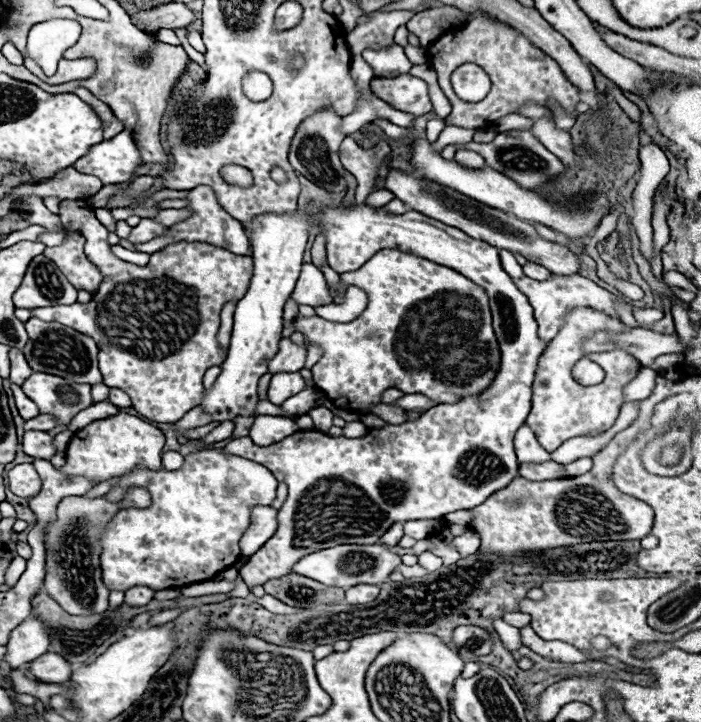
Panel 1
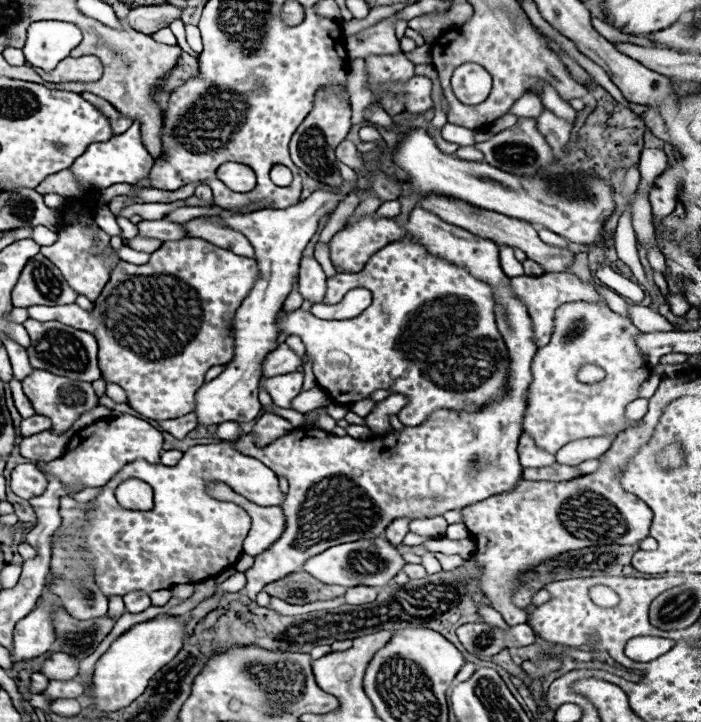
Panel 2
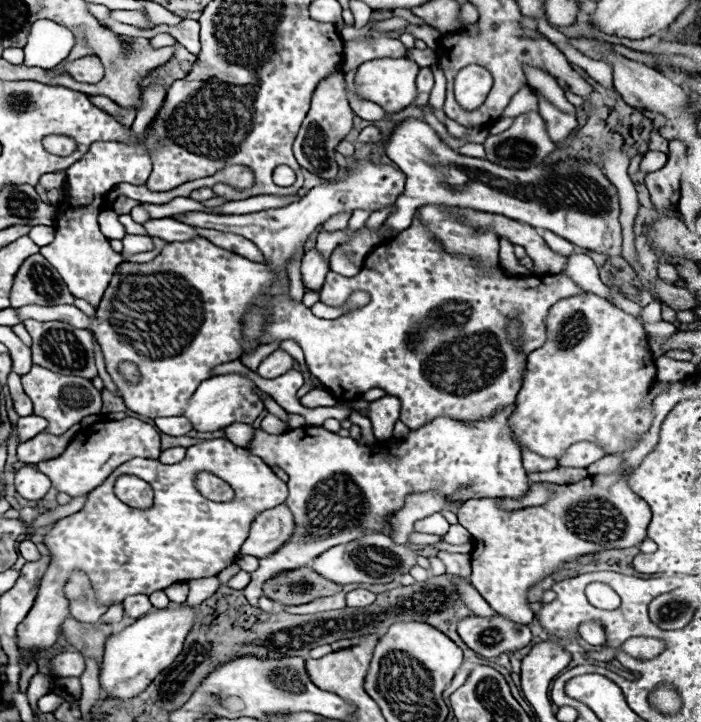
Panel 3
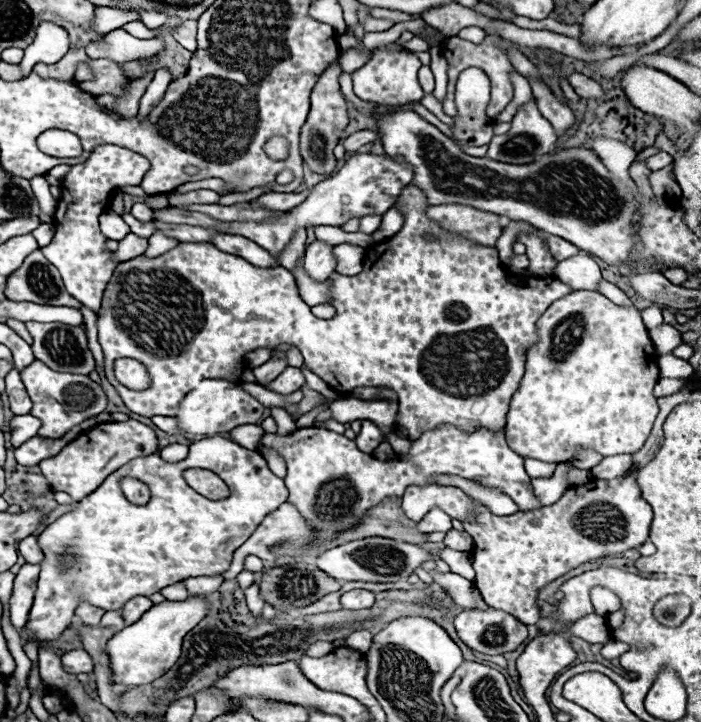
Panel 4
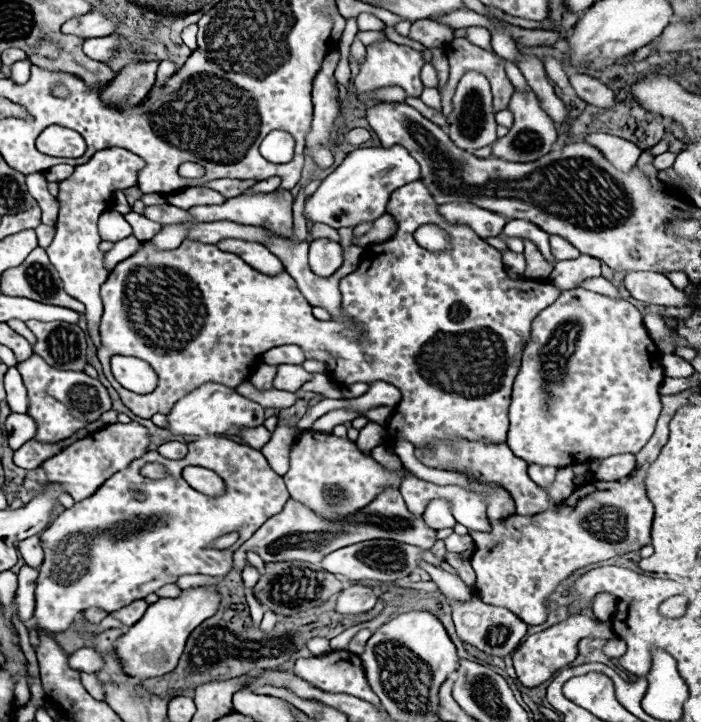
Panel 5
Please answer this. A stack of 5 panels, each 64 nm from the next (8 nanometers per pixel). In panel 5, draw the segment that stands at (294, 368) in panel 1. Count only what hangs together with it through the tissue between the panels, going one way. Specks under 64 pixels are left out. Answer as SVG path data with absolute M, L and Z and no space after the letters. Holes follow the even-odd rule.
M260 364L260 366L256 366L256 370L250 376L250 382L256 388L260 388L260 390L270 390L270 384L272 384L272 380L276 376L276 368L278 366L272 366L272 364Z

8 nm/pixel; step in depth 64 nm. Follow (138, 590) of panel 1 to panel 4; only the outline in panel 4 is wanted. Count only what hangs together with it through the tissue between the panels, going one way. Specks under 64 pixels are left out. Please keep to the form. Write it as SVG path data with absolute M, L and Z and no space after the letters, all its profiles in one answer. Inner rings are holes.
M146 596L130 598L130 600L124 604L124 608L122 608L122 618L124 618L128 624L132 624L132 622L140 620L140 616L150 610L150 606L152 606L152 602L150 602Z

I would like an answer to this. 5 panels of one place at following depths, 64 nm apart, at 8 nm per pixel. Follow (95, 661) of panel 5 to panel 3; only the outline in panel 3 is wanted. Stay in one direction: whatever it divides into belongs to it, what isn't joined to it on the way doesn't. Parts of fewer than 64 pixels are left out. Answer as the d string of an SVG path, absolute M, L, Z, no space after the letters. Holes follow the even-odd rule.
M62 652L54 656L50 662L52 662L52 674L58 674L62 678L80 676L84 670L84 656L76 652Z

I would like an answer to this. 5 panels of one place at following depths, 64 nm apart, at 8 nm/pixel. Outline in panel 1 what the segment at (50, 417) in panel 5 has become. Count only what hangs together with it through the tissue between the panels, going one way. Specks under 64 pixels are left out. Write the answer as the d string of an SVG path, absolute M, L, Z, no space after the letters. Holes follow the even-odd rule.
M34 372L22 384L22 390L36 402L40 414L54 414L64 424L70 424L80 410L92 404L88 384L74 384L44 372Z

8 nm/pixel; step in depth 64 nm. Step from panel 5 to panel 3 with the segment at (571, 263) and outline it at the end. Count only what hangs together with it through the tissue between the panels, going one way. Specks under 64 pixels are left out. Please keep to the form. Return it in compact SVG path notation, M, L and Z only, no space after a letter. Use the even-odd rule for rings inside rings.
M572 254L566 262L564 274L570 276L582 290L592 292L592 294L600 294L602 298L612 302L612 294L610 294L608 286L600 280L598 268L588 254Z

